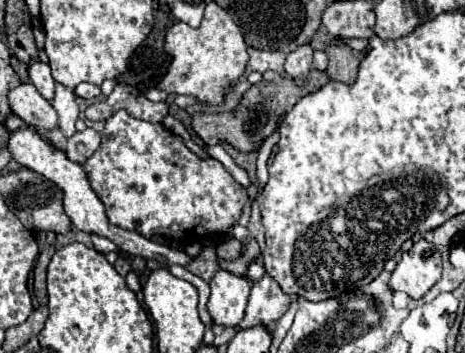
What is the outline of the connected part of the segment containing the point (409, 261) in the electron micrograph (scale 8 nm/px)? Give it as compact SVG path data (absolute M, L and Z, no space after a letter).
M425 239L417 241L409 251L401 253L389 279L391 291L403 291L411 299L421 299L441 279L441 253Z

